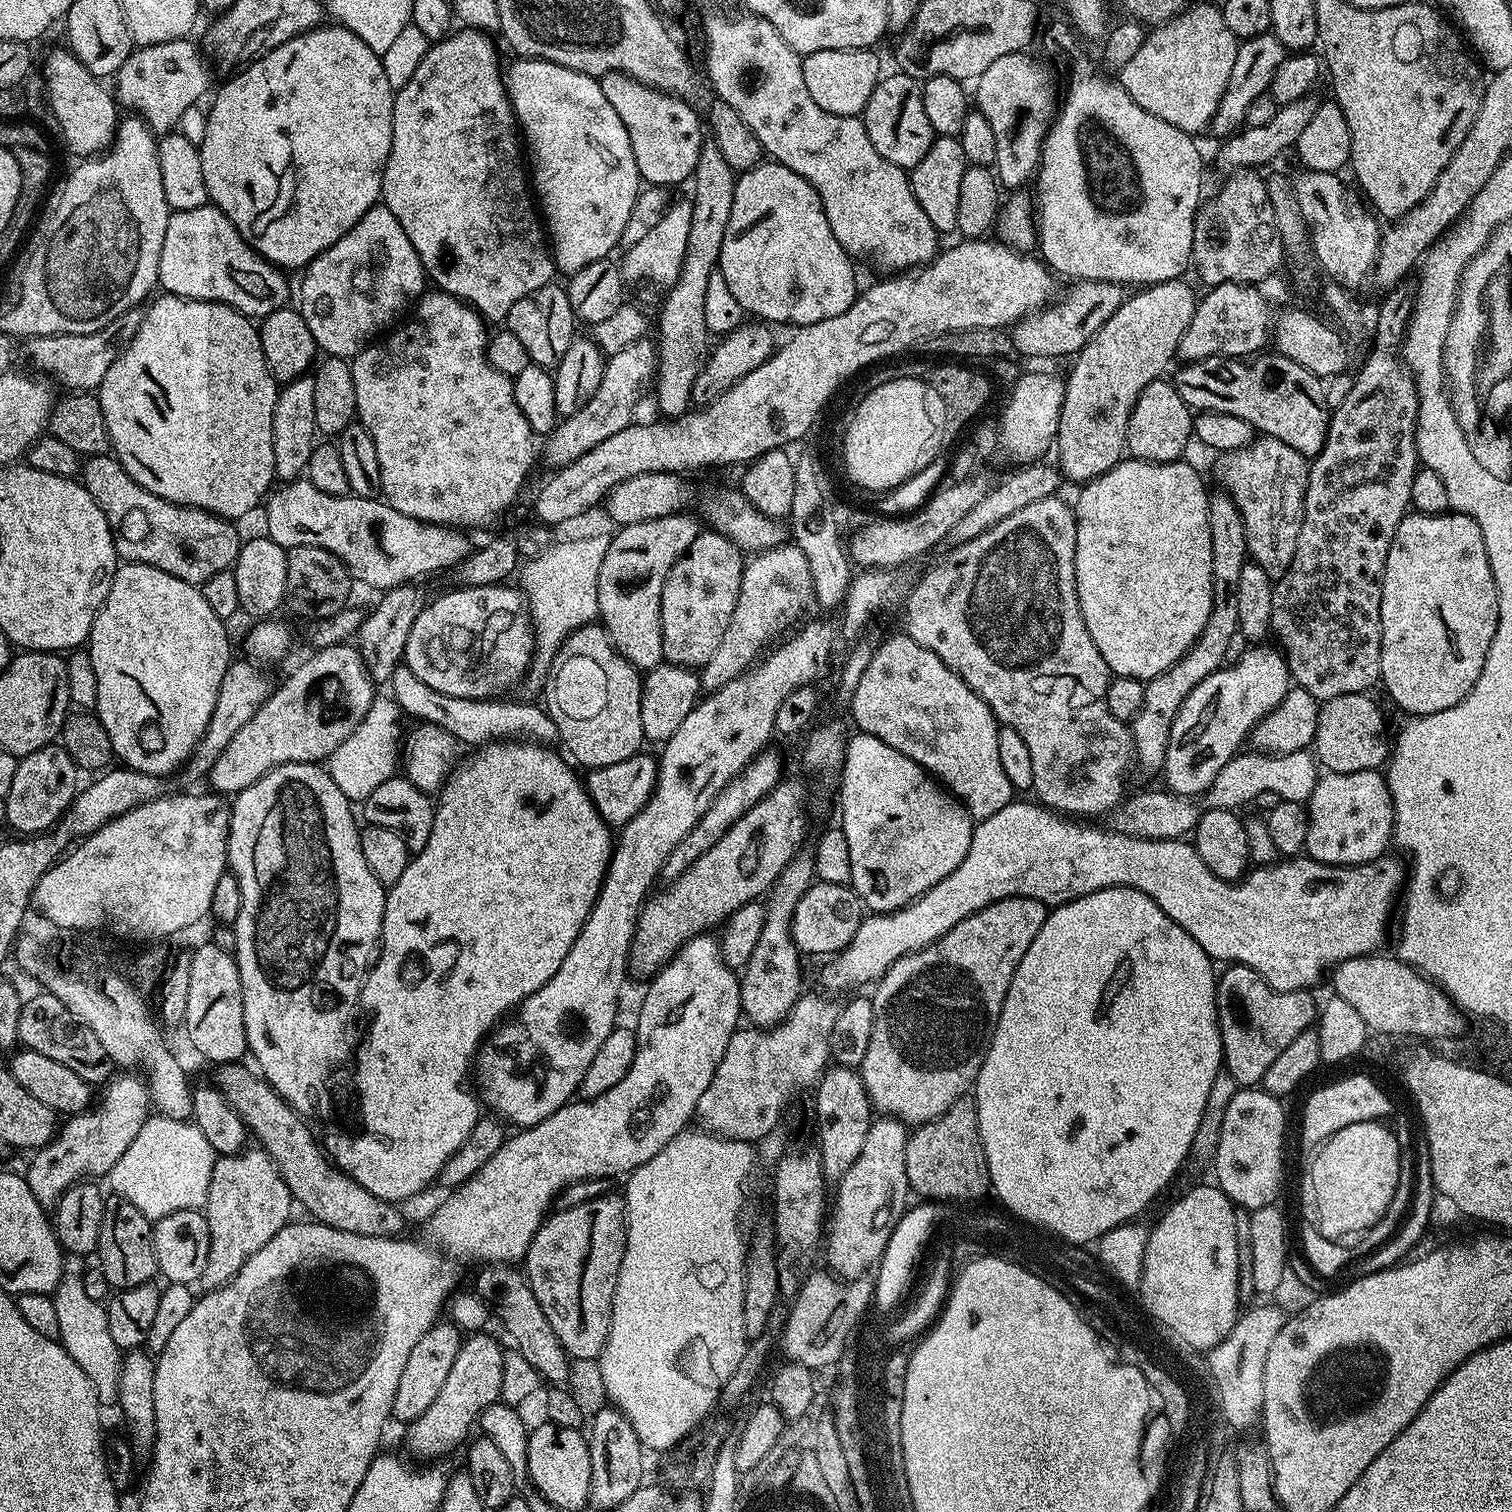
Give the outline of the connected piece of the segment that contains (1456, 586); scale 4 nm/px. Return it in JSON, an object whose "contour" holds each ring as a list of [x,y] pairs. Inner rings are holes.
{"contour":[[[1447,511],[1441,516],[1409,514],[1394,530],[1394,542],[1386,554],[1382,586],[1382,688],[1412,716],[1432,716],[1466,698],[1484,669],[1490,642],[1501,620],[1494,574],[1486,554],[1482,530],[1474,518]]]}

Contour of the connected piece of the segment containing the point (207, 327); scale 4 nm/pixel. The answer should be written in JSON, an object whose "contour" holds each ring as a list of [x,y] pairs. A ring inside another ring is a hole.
{"contour":[[[158,296],[147,305],[134,338],[100,383],[98,399],[102,418],[106,418],[108,443],[126,474],[150,494],[239,521],[239,516],[256,507],[257,511],[273,487],[276,470],[271,422],[278,382],[266,366],[257,325],[237,308],[209,300]]]}

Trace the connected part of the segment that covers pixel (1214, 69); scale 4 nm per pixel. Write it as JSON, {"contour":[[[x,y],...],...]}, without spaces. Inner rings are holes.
{"contour":[[[1196,4],[1189,5],[1184,11],[1176,16],[1180,24],[1170,23],[1161,25],[1153,29],[1143,42],[1143,46],[1138,54],[1130,58],[1128,67],[1123,69],[1118,82],[1130,94],[1142,110],[1150,110],[1158,118],[1178,126],[1178,130],[1189,134],[1197,134],[1209,127],[1212,123],[1212,116],[1218,110],[1222,94],[1230,82],[1230,70],[1234,70],[1236,61],[1236,50],[1238,38],[1226,26],[1223,11],[1216,5]]]}

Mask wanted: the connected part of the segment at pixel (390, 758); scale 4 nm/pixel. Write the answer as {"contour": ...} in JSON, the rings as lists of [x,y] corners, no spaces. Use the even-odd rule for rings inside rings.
{"contour":[[[375,697],[362,722],[339,744],[338,750],[334,750],[329,756],[326,770],[351,803],[363,803],[374,792],[375,787],[397,773],[402,744],[400,718],[402,719],[402,711],[391,697]]]}

